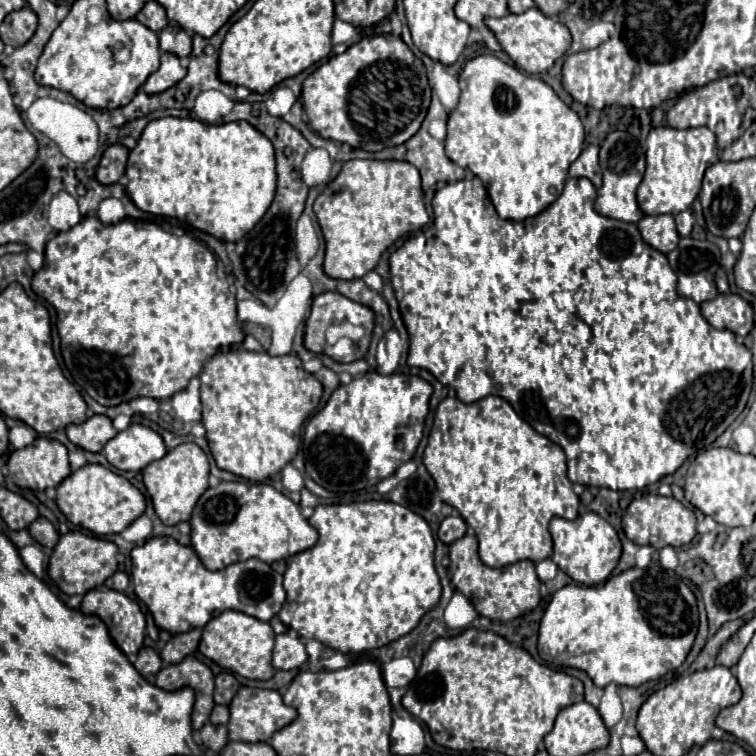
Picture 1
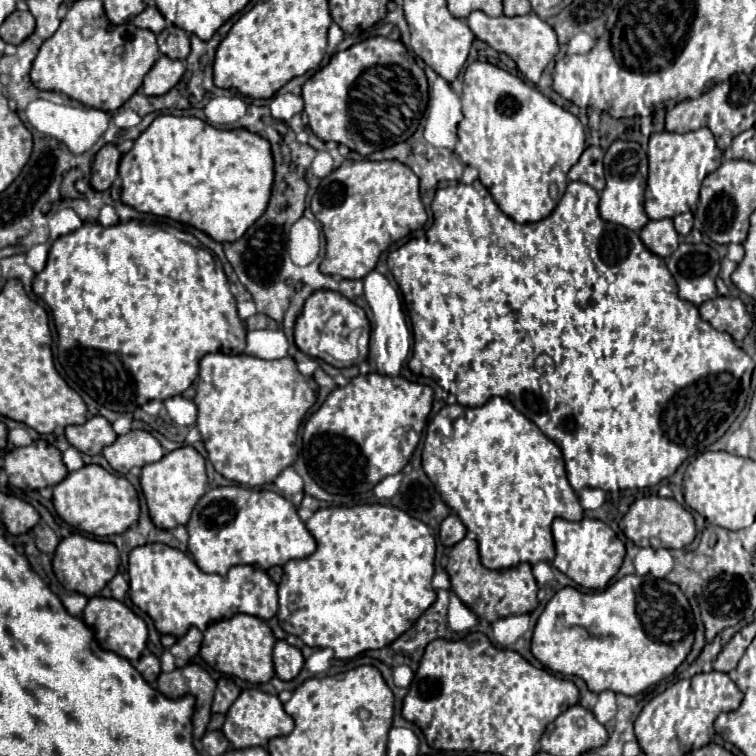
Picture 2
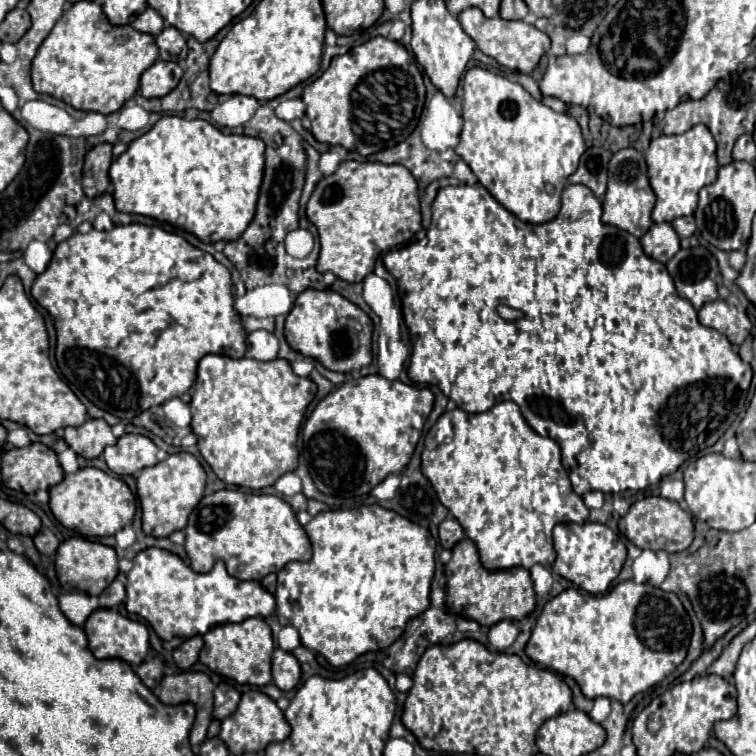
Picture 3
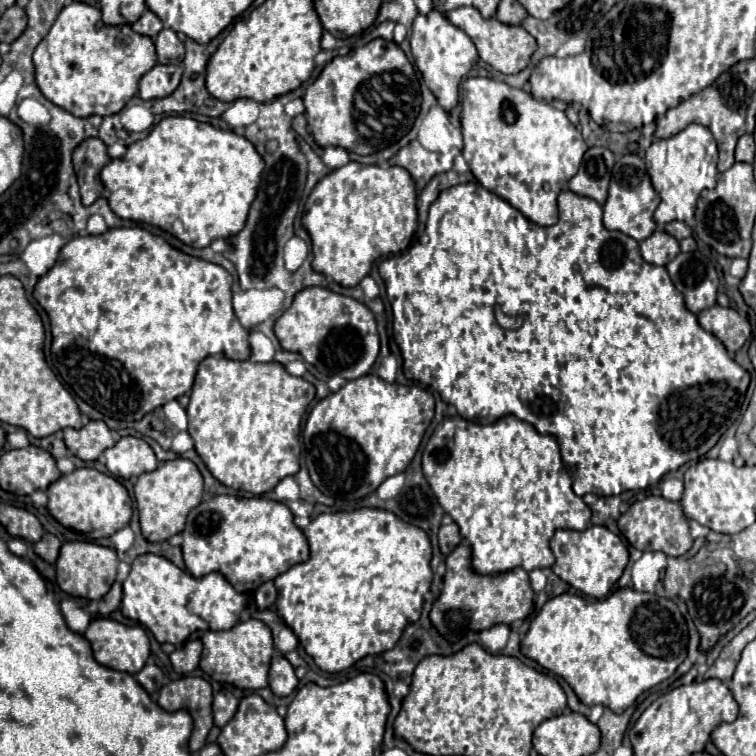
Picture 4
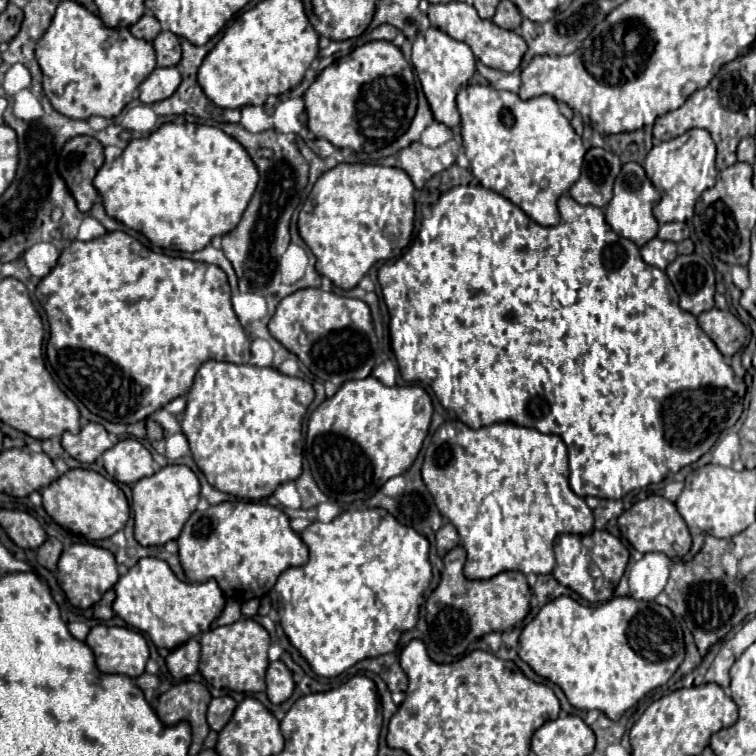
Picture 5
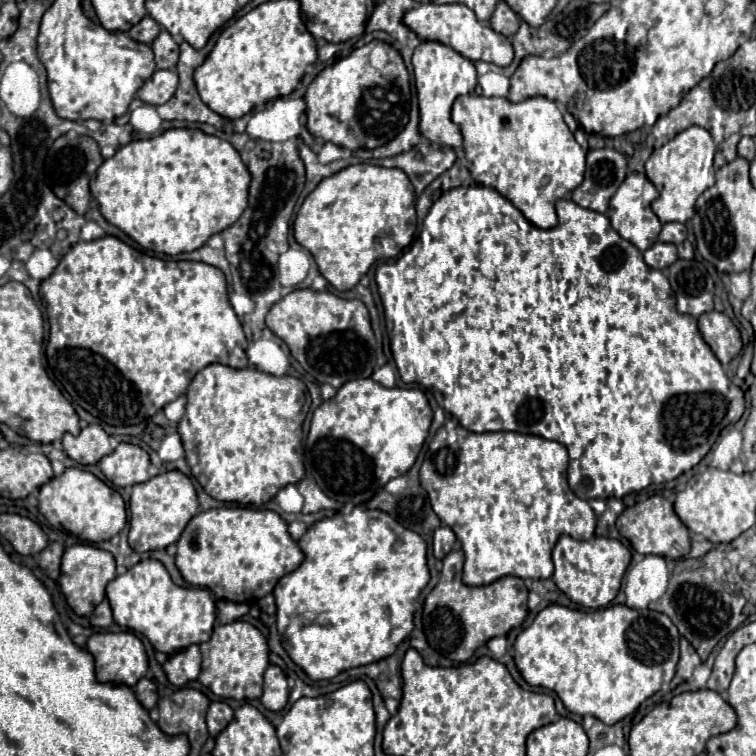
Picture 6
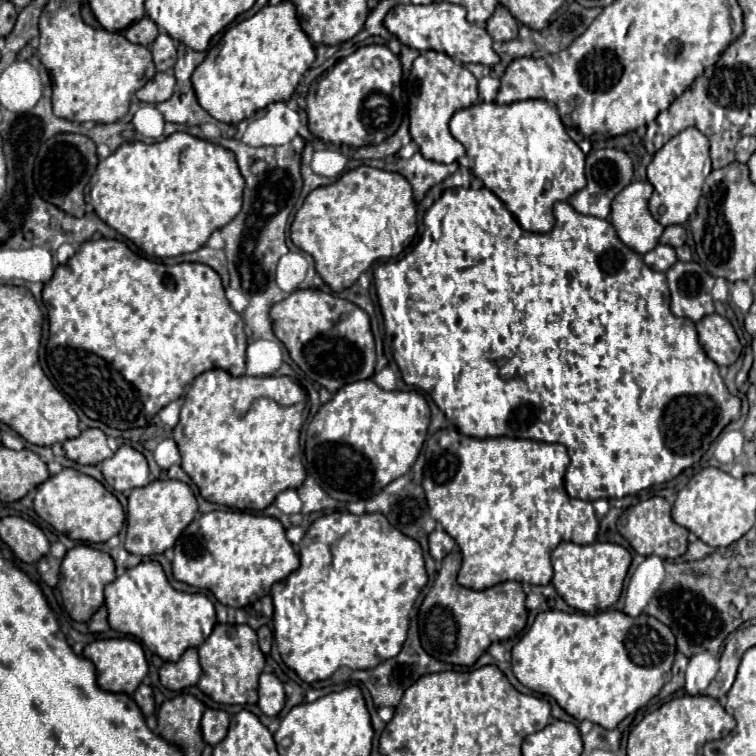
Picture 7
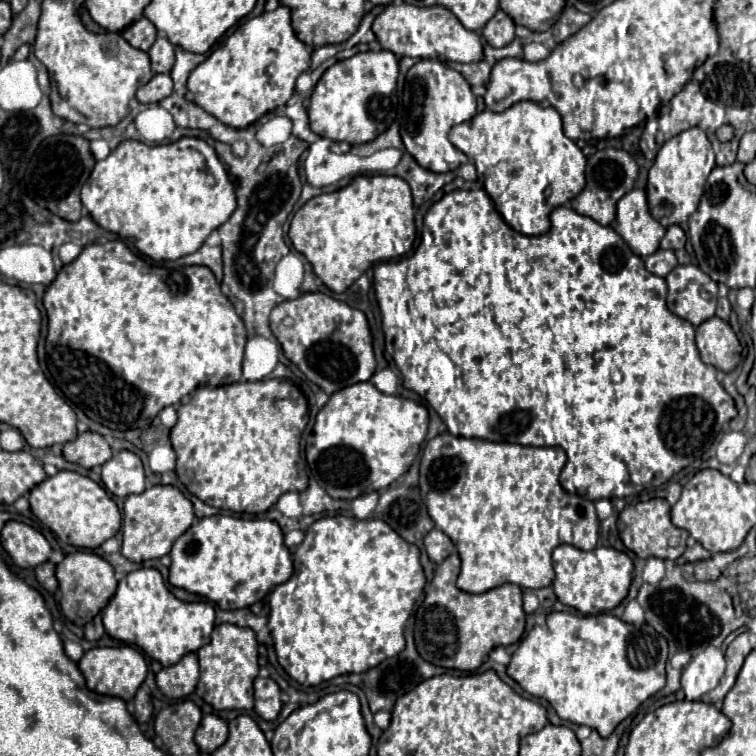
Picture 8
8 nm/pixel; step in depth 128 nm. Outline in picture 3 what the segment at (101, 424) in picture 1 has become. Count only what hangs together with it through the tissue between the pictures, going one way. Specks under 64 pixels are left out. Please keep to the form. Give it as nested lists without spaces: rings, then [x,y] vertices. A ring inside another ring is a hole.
[[[90,418],[78,428],[68,426],[64,440],[76,454],[80,454],[84,458],[98,458],[106,446],[116,444],[116,438],[114,438],[110,426],[102,418],[98,418],[98,420]]]

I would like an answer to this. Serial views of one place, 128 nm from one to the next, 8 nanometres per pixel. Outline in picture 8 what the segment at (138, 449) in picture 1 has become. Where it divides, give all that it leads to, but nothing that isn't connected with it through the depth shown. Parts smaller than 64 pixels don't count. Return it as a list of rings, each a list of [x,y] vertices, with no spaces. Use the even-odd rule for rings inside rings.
[[[122,450],[114,454],[108,462],[102,464],[102,482],[106,490],[110,490],[114,496],[120,498],[126,498],[128,494],[144,492],[146,474],[142,460],[130,450]]]

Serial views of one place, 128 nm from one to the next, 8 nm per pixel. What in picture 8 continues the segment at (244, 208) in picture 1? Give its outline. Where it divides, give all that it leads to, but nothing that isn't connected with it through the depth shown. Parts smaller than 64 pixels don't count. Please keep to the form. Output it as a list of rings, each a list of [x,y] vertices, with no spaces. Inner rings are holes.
[[[184,136],[176,142],[158,146],[148,146],[138,140],[120,142],[108,158],[96,162],[88,184],[81,189],[80,197],[98,226],[128,238],[143,256],[163,262],[196,252],[210,232],[232,216],[236,210],[234,190],[234,182],[230,180],[230,174],[214,148],[200,138]]]

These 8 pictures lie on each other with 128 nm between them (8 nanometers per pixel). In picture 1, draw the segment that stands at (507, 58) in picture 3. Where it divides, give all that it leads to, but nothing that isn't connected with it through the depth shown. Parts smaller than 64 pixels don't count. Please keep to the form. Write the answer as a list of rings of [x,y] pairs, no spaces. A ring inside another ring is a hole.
[[[536,6],[524,14],[508,14],[504,18],[486,18],[486,26],[496,34],[500,46],[514,60],[514,64],[520,70],[526,70],[528,74],[540,74],[550,70],[554,62],[562,58],[572,44],[570,30],[556,18],[542,14]]]

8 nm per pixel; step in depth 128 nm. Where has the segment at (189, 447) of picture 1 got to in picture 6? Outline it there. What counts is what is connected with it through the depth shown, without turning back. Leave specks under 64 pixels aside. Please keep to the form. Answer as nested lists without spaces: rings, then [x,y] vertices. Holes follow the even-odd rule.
[[[180,470],[158,474],[146,482],[134,486],[130,496],[130,534],[128,542],[136,552],[162,550],[174,544],[188,520],[198,512],[198,496],[192,480]]]

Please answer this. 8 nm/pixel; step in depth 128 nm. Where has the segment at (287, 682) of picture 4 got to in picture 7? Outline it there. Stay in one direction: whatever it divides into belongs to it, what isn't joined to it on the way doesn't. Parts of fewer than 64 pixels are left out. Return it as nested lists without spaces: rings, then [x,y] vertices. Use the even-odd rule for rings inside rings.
[[[262,672],[260,674],[258,696],[260,696],[258,706],[266,716],[276,716],[284,708],[284,702],[286,702],[284,686],[278,680],[278,676],[272,674],[272,672]]]

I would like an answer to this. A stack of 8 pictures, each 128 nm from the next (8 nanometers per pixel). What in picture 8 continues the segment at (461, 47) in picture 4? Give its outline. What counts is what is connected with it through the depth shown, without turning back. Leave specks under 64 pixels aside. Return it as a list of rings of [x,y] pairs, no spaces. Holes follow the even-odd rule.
[[[440,60],[416,62],[406,74],[402,102],[402,142],[406,146],[406,152],[414,156],[422,168],[428,168],[432,172],[450,172],[462,162],[468,162],[464,152],[460,152],[448,140],[448,132],[452,126],[462,124],[476,114],[476,96],[472,94],[468,80],[460,72],[456,72]]]

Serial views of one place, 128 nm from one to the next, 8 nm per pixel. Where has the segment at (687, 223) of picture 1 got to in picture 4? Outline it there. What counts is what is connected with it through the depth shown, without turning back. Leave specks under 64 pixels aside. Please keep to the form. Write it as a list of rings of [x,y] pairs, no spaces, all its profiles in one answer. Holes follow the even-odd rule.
[[[668,222],[666,226],[664,226],[664,230],[668,232],[668,234],[672,234],[676,240],[682,240],[682,238],[688,238],[688,236],[692,236],[692,228],[688,226],[688,224],[684,224],[684,222]]]

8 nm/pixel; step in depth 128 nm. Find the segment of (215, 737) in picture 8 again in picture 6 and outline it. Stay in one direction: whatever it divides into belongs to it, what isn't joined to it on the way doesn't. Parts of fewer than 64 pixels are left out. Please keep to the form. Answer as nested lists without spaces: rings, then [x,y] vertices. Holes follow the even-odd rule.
[[[212,702],[206,714],[210,736],[214,738],[216,734],[220,734],[230,724],[232,716],[234,716],[234,710],[226,702]]]

